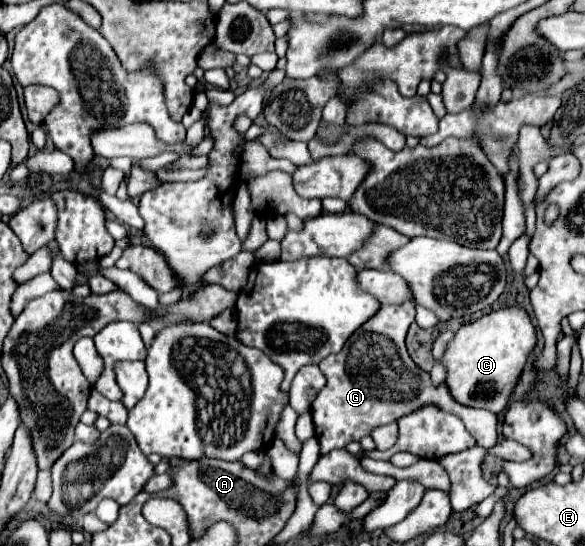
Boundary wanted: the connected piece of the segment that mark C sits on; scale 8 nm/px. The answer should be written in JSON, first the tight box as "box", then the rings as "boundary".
{"box":[438,305,538,413],"boundary":[[[512,305],[490,311],[474,323],[462,325],[456,337],[450,341],[446,355],[438,363],[446,365],[446,385],[450,387],[450,393],[458,403],[500,413],[506,409],[508,399],[518,385],[526,359],[536,345],[538,333],[534,323],[530,321],[530,315],[524,307]]]}

